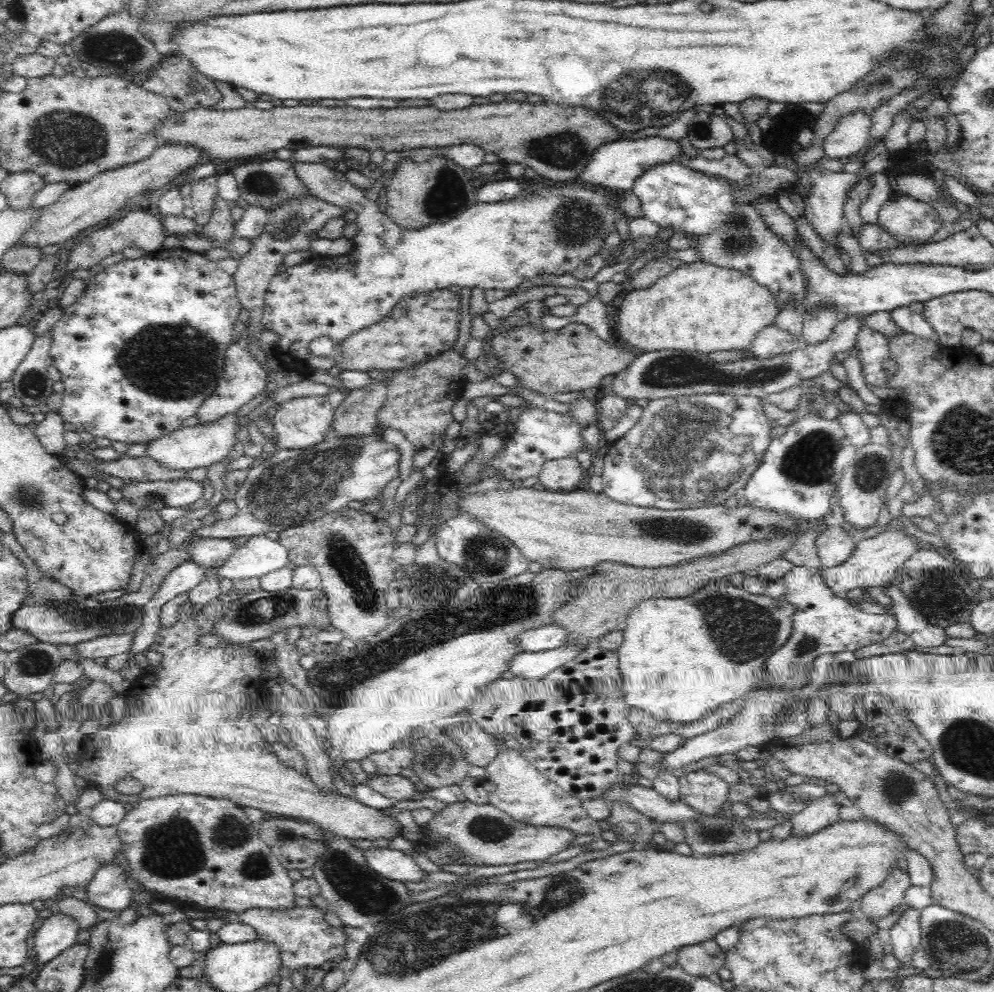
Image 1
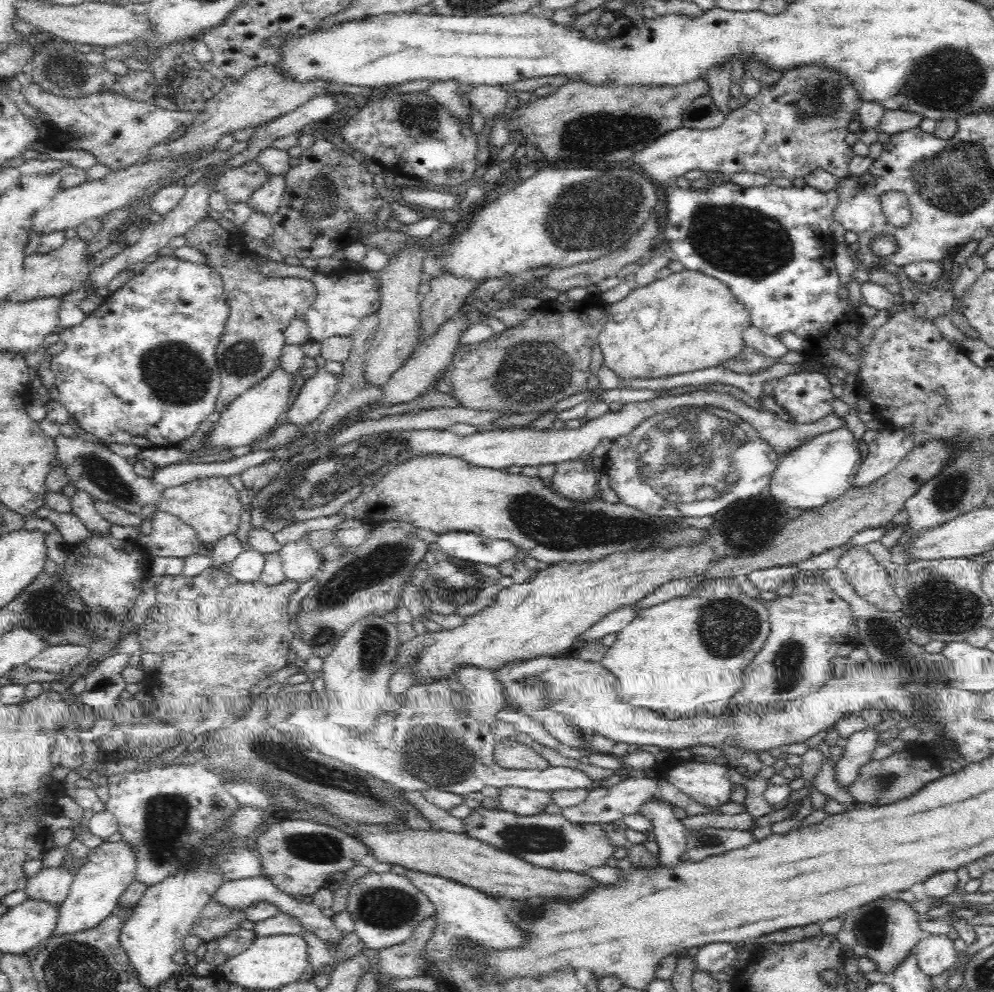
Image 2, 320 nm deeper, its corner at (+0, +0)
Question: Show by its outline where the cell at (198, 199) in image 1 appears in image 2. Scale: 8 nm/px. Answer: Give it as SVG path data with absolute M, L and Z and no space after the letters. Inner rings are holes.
M206 217L200 220L196 227L188 229L183 235L186 246L194 248L205 257L206 266L213 268L223 282L223 293L229 307L229 316L226 320L224 331L220 334L220 342L215 348L215 357L219 366L221 378L220 394L217 396L215 410L223 413L229 404L232 404L243 392L252 385L264 380L270 372L274 372L280 364L282 349L285 343L285 331L292 320L302 318L316 298L314 283L300 277L266 277L259 272L254 255L246 245L247 239L232 231L227 231L218 222Z

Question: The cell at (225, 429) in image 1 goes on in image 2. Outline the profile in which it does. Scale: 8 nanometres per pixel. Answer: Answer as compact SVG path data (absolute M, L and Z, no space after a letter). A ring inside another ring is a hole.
M278 366L264 380L260 380L258 384L252 385L252 388L243 392L232 404L229 404L229 407L220 415L218 422L213 424L213 429L205 440L209 444L208 447L238 448L238 446L250 445L254 440L264 437L268 430L274 428L280 415L288 410L290 390L295 382L294 376L295 374L286 372Z

